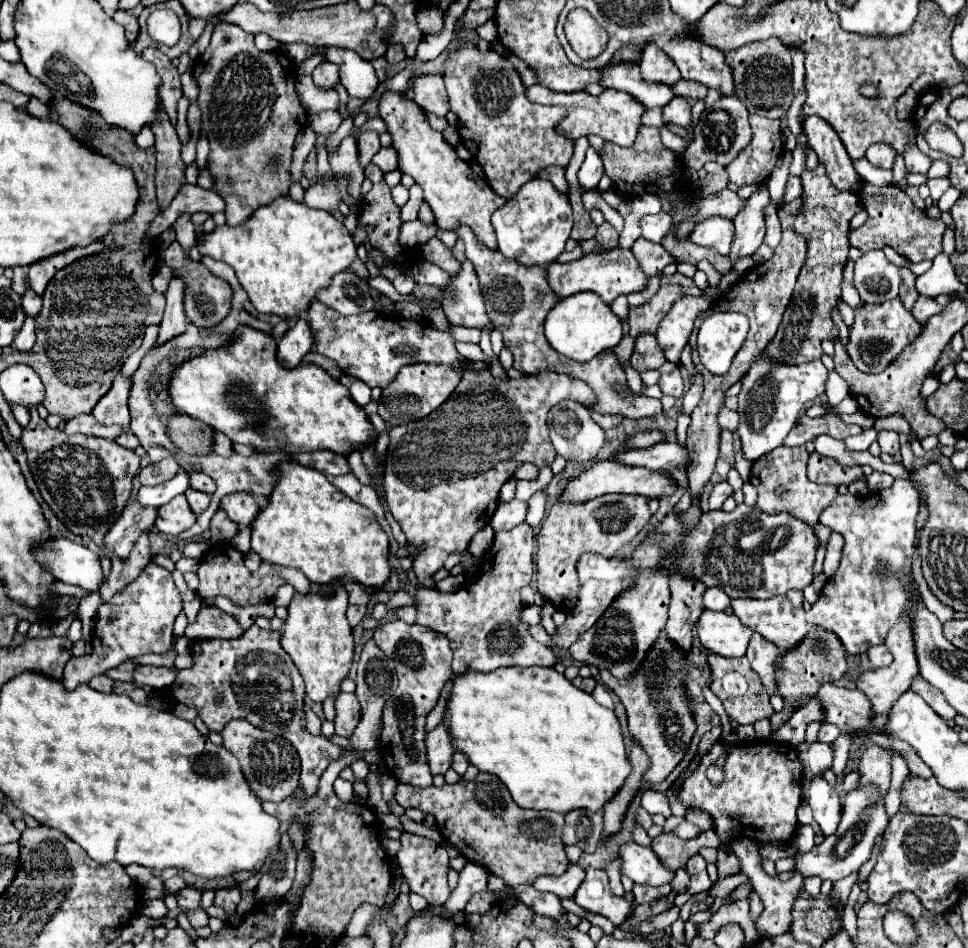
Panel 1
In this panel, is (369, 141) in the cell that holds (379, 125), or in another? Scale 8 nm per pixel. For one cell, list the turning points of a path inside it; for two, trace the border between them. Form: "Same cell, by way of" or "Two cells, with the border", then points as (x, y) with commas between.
Two cells, with the border (358, 136), (360, 136), (362, 132), (366, 132), (366, 130), (374, 130), (375, 132), (378, 132), (378, 134), (381, 135)

